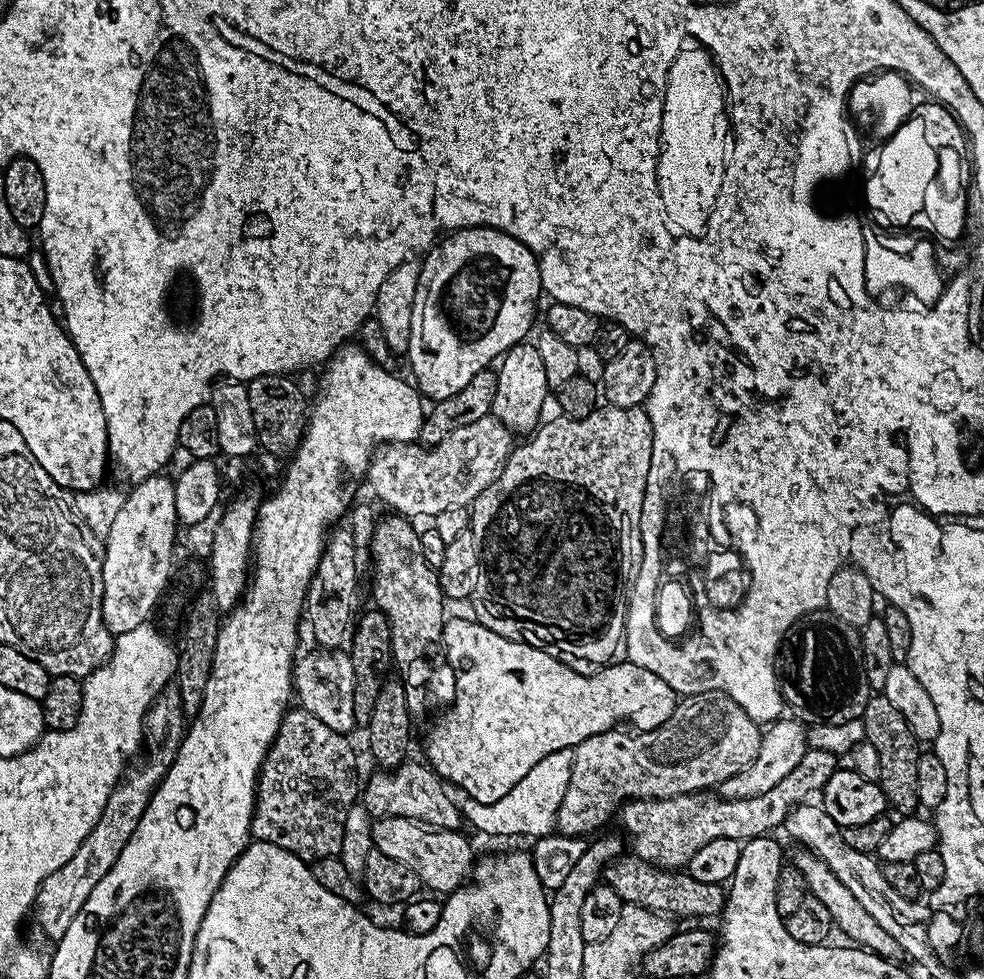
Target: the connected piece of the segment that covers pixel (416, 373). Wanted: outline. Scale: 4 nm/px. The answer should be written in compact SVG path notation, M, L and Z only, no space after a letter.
M461 228L459 232L445 235L439 243L427 249L420 265L418 294L414 294L414 322L410 326L410 346L406 353L406 359L408 359L409 366L412 367L413 377L411 376L411 379L414 381L415 387L432 402L442 398L450 398L450 394L458 394L458 390L462 390L462 386L466 386L466 382L470 382L470 378L474 378L474 374L478 374L493 362L499 361L504 353L509 352L514 345L523 341L526 330L530 329L533 320L538 315L535 308L540 296L542 297L540 264L536 260L536 255L522 242L518 242L518 238L497 228Z

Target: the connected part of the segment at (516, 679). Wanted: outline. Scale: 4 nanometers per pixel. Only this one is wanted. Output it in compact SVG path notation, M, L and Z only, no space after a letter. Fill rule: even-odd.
M475 618L449 619L444 635L448 662L456 669L456 698L448 710L452 712L445 711L445 716L429 730L424 752L428 755L427 763L441 780L449 785L457 784L469 796L469 801L478 804L493 804L510 794L514 786L524 783L526 774L546 754L567 748L574 750L586 738L623 725L620 724L623 720L636 720L635 727L641 732L654 730L676 709L678 693L650 668L612 662L599 670L579 672L540 648L494 634L494 630L482 626Z

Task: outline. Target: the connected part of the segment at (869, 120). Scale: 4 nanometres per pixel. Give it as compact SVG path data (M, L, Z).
M882 68L878 74L866 74L860 80L854 81L854 86L848 90L848 100L842 102L842 108L848 110L848 114L842 117L844 124L850 120L850 108L852 108L852 118L860 114L860 122L864 122L864 126L860 126L860 140L852 142L848 138L847 150L870 148L870 150L878 150L884 154L890 142L900 134L900 130L912 124L914 120L922 118L924 114L918 114L918 112L930 106L941 108L942 102L934 98L932 94L918 94L918 88L912 88L906 82L906 78L902 76L902 70Z

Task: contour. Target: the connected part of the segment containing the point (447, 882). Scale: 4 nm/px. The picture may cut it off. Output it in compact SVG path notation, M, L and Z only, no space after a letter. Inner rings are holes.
M381 816L372 822L372 847L386 854L386 858L394 858L394 862L410 866L421 885L432 891L429 893L447 894L465 887L474 871L472 844L462 833L450 828L429 828L427 824L420 824L410 818Z

